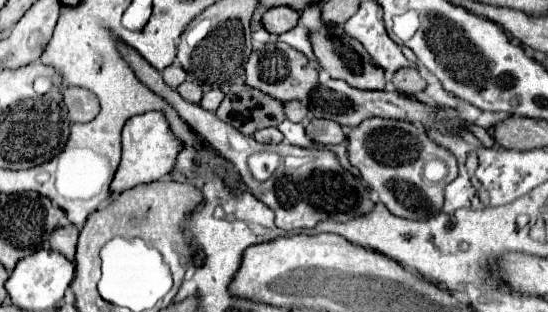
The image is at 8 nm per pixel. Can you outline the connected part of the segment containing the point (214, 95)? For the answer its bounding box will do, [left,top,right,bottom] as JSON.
[199,90,223,112]

